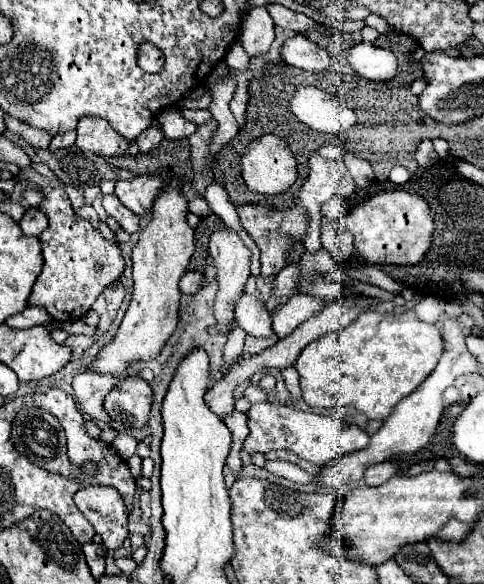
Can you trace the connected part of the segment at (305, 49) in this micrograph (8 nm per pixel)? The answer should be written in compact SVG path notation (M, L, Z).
M296 34L293 38L285 40L285 44L281 46L281 58L289 66L313 72L327 70L333 64L333 58L317 44L307 40L303 34Z

